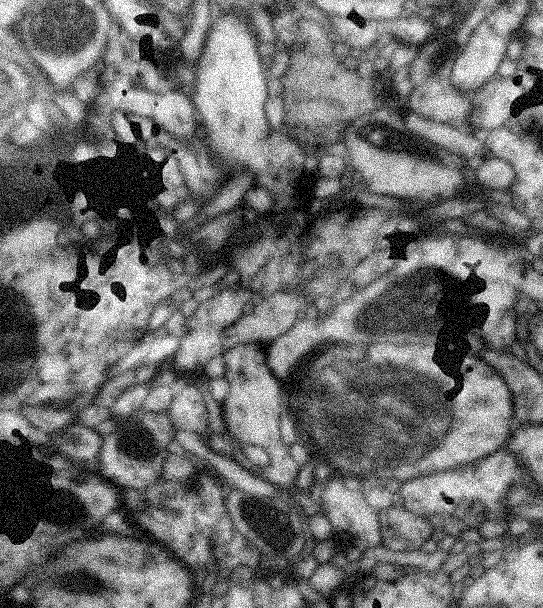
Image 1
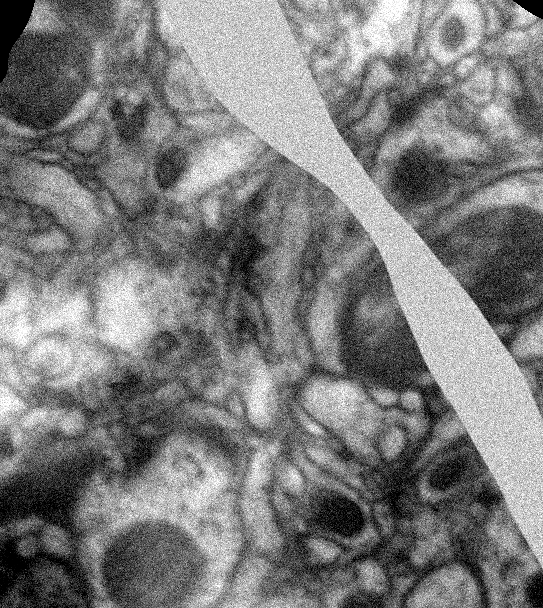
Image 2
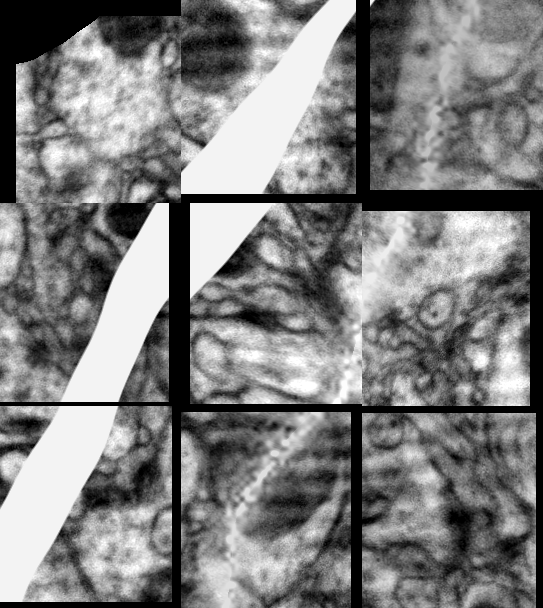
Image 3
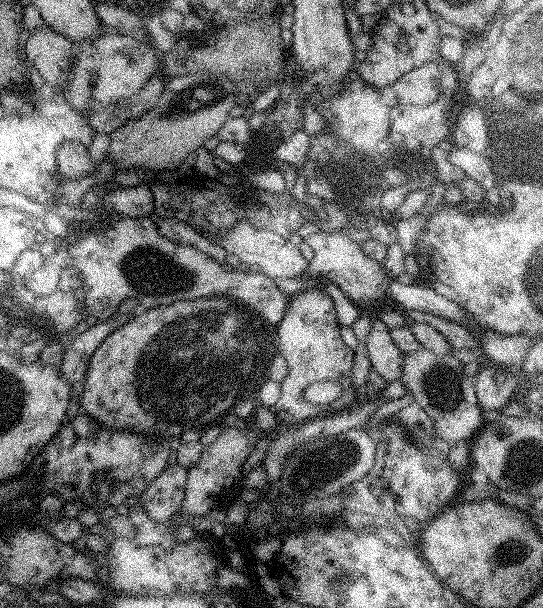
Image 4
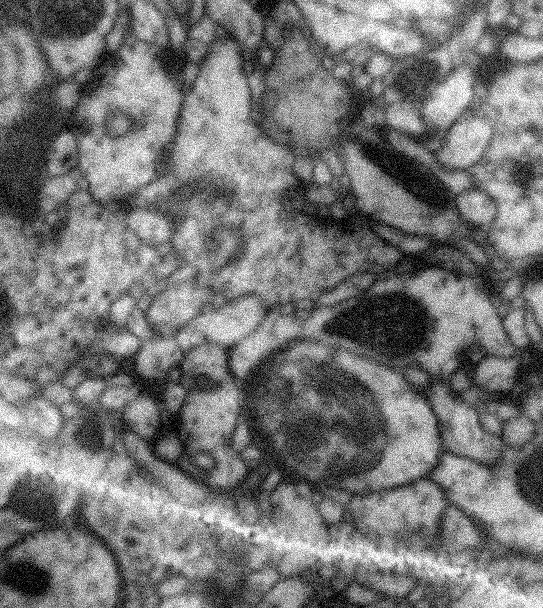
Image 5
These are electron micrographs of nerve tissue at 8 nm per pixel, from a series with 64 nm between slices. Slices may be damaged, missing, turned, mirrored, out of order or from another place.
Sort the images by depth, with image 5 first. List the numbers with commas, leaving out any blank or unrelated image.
5, 1, 4, 2, 3

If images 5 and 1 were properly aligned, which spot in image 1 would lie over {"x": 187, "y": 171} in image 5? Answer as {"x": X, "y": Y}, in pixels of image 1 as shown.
{"x": 221, "y": 183}

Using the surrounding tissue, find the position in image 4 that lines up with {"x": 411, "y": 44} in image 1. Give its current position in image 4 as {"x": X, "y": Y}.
{"x": 157, "y": 8}

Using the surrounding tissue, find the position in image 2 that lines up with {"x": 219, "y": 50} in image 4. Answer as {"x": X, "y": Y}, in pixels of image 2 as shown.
{"x": 138, "y": 146}

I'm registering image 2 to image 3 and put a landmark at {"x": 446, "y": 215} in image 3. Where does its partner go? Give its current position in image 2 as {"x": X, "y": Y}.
{"x": 134, "y": 343}

